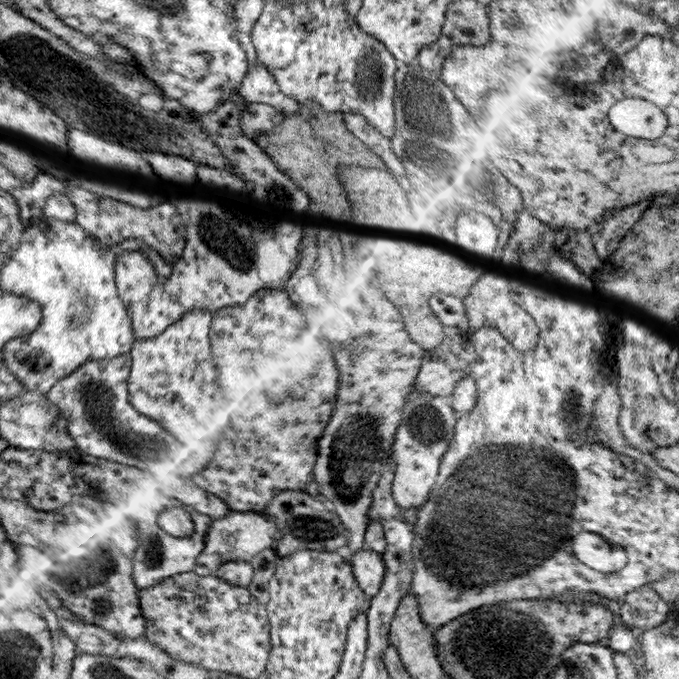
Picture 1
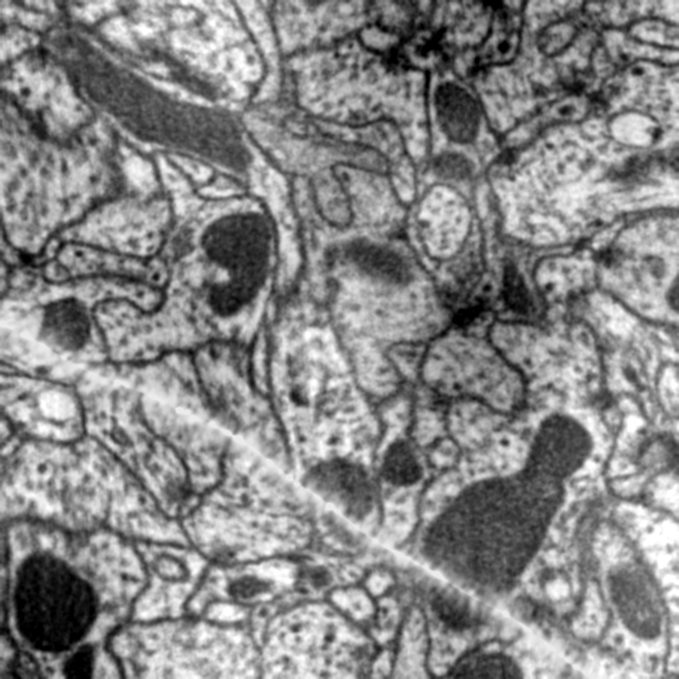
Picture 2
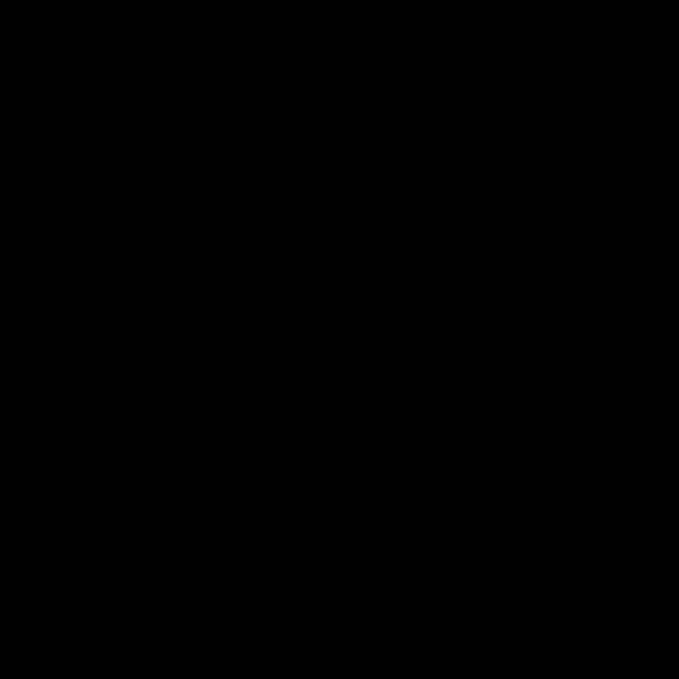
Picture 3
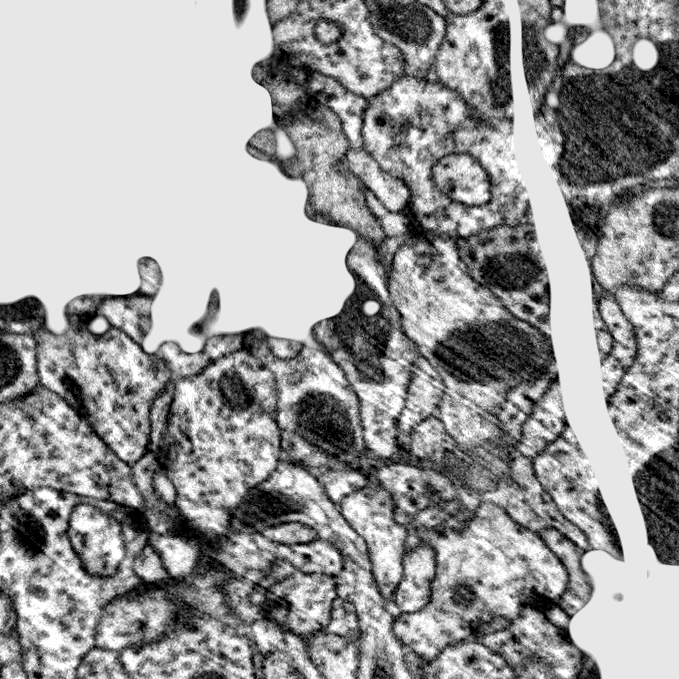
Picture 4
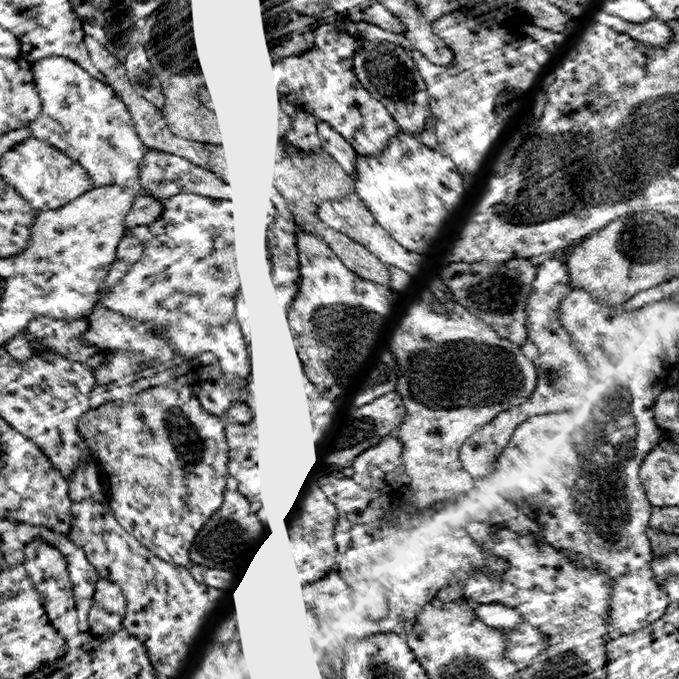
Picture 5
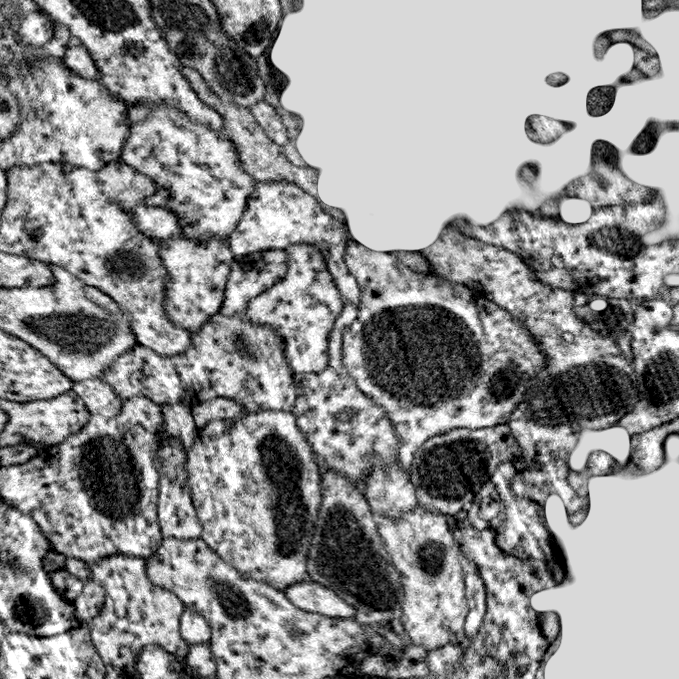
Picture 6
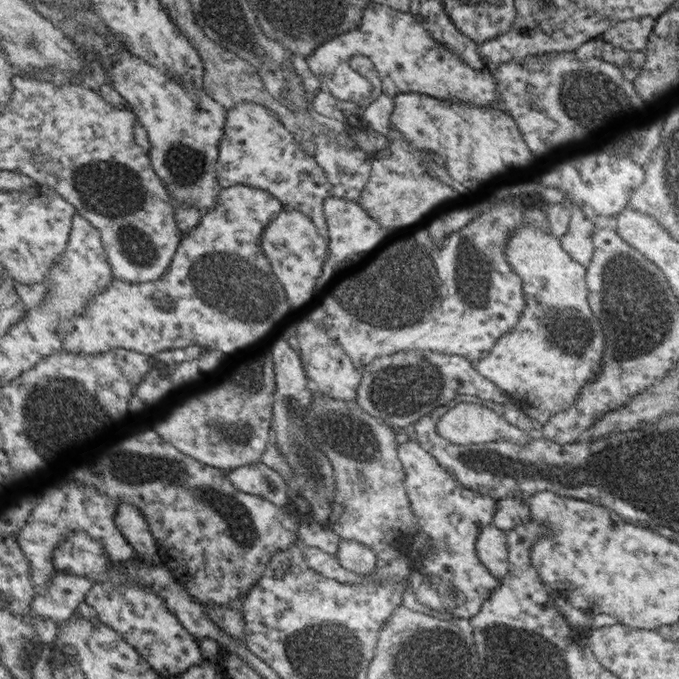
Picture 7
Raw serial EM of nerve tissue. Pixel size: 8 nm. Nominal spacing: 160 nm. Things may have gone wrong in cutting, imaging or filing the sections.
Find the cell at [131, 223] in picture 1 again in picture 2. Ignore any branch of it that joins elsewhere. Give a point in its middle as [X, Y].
[84, 261]

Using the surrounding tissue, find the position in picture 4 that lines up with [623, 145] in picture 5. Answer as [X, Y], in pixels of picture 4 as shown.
[636, 102]

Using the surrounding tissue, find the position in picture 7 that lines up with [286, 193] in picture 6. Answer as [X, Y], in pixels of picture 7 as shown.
[271, 132]

